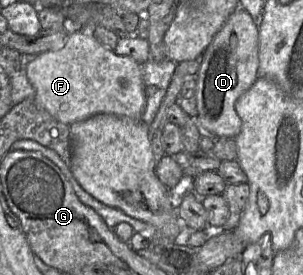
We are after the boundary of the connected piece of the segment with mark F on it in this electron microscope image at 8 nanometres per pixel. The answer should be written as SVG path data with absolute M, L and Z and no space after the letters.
M71 29L62 48L38 54L26 67L35 90L35 101L61 123L71 125L97 114L113 114L139 120L146 106L142 65L103 46L88 30Z

